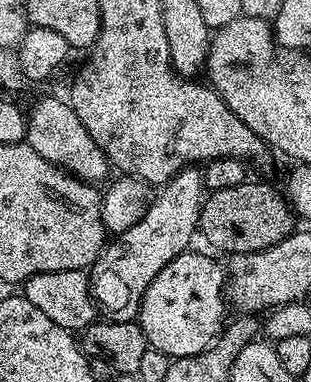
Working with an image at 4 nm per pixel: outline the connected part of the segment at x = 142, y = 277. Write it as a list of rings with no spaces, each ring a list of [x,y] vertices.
[[[190,165],[174,175],[158,191],[161,192],[152,196],[145,216],[131,225],[131,229],[116,236],[102,250],[97,262],[88,272],[93,300],[97,302],[97,310],[105,319],[134,322],[141,314],[141,302],[143,293],[147,293],[147,285],[155,281],[163,265],[190,250],[192,243],[189,242],[193,235],[195,239],[198,234],[203,202],[202,172]]]

